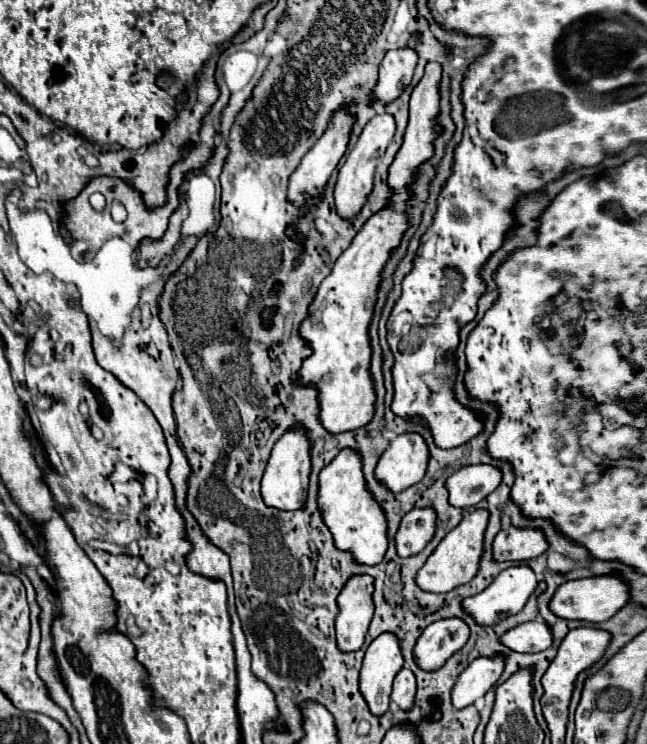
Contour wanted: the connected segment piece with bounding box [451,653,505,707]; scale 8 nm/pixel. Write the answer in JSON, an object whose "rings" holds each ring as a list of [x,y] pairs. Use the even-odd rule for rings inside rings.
{"rings":[[[501,653],[493,657],[477,657],[457,679],[453,687],[453,705],[467,707],[481,699],[501,677],[505,669],[505,657]]]}

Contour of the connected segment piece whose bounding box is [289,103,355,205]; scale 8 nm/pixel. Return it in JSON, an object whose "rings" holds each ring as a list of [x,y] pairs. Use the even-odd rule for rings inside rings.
{"rings":[[[347,103],[341,105],[327,123],[325,133],[319,137],[319,141],[307,151],[307,155],[301,159],[299,167],[293,171],[291,179],[289,179],[289,199],[293,199],[293,203],[297,205],[305,205],[305,203],[317,203],[317,197],[321,195],[321,191],[325,189],[329,175],[333,173],[333,169],[337,167],[339,159],[343,157],[343,153],[347,151],[349,145],[349,137],[351,137],[351,129],[355,123],[355,115],[347,111]]]}

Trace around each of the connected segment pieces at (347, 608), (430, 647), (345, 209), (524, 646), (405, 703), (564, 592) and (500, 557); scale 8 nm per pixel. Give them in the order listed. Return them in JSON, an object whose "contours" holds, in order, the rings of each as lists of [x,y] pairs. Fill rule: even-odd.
{"contours":[[[[353,575],[337,595],[339,613],[335,619],[335,629],[341,651],[357,651],[363,645],[375,611],[373,583],[375,579],[371,575]]],[[[459,617],[439,619],[427,625],[413,649],[417,665],[425,671],[441,667],[445,659],[449,659],[449,655],[453,655],[467,643],[469,633],[469,625]]],[[[379,113],[365,125],[363,133],[359,135],[357,145],[351,149],[345,165],[339,169],[339,177],[337,177],[337,185],[335,185],[335,209],[341,219],[351,221],[359,215],[361,207],[367,201],[367,195],[373,189],[373,173],[375,173],[377,159],[385,153],[393,135],[395,135],[395,117],[389,113]]],[[[533,619],[527,623],[517,625],[515,629],[507,631],[501,641],[519,653],[537,653],[537,651],[545,651],[553,645],[553,631],[549,627],[549,623],[545,623],[545,619]]],[[[403,667],[395,681],[393,681],[393,693],[391,699],[401,707],[401,709],[409,709],[413,705],[413,697],[415,697],[415,675],[411,669]]],[[[607,573],[607,575],[597,575],[597,577],[583,577],[575,581],[563,583],[553,601],[551,601],[551,611],[563,619],[581,619],[589,623],[603,623],[605,619],[611,619],[621,607],[625,607],[631,599],[631,589],[629,583],[617,573]]],[[[503,525],[493,541],[493,555],[497,561],[527,561],[539,557],[549,547],[547,537],[541,529]]]]}

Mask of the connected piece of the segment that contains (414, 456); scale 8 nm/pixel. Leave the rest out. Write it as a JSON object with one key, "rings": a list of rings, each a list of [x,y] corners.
{"rings":[[[401,433],[381,455],[375,475],[391,491],[405,491],[425,477],[429,457],[429,447],[419,433]]]}

